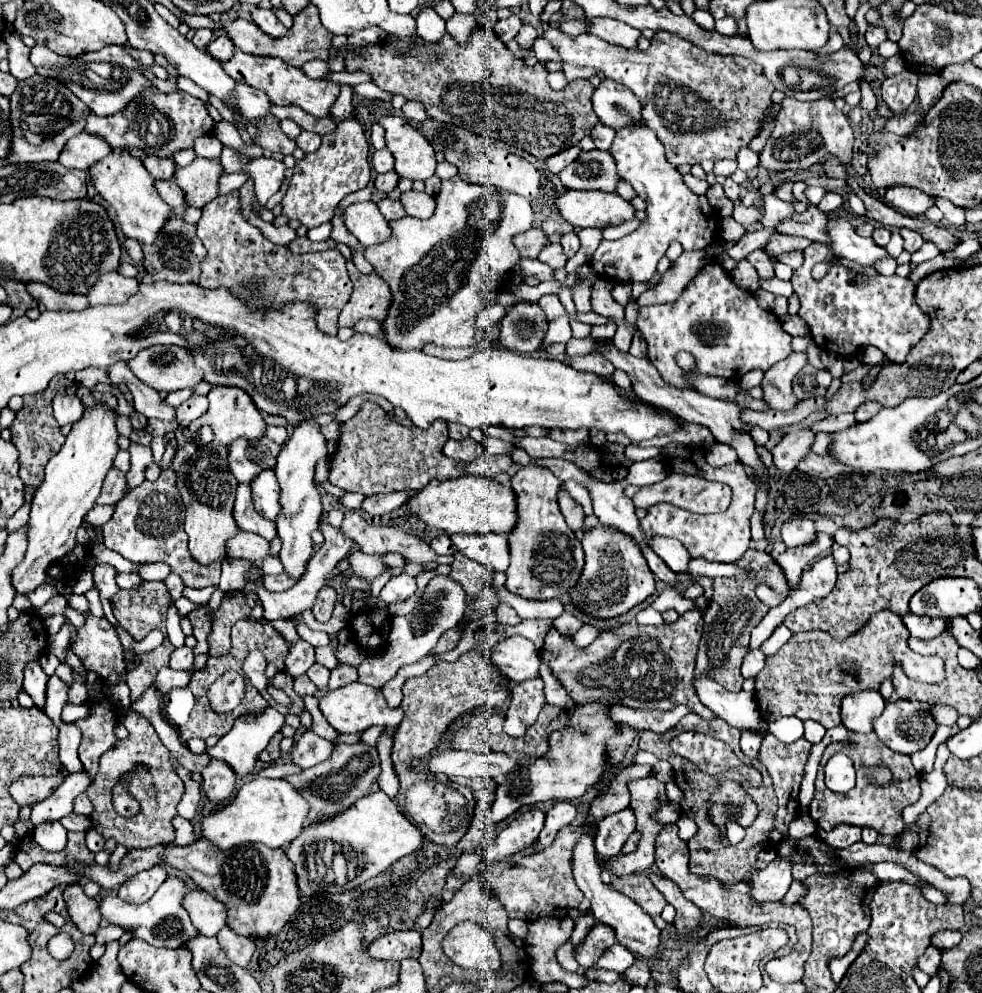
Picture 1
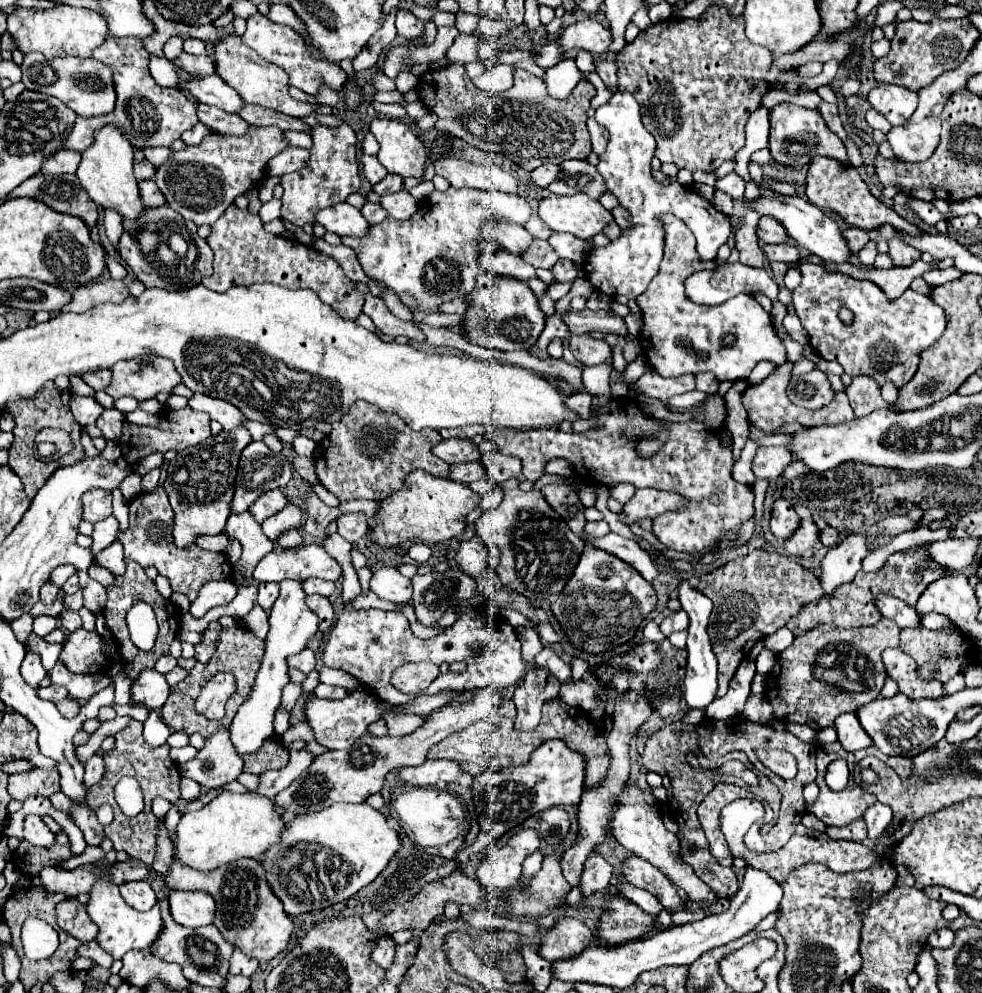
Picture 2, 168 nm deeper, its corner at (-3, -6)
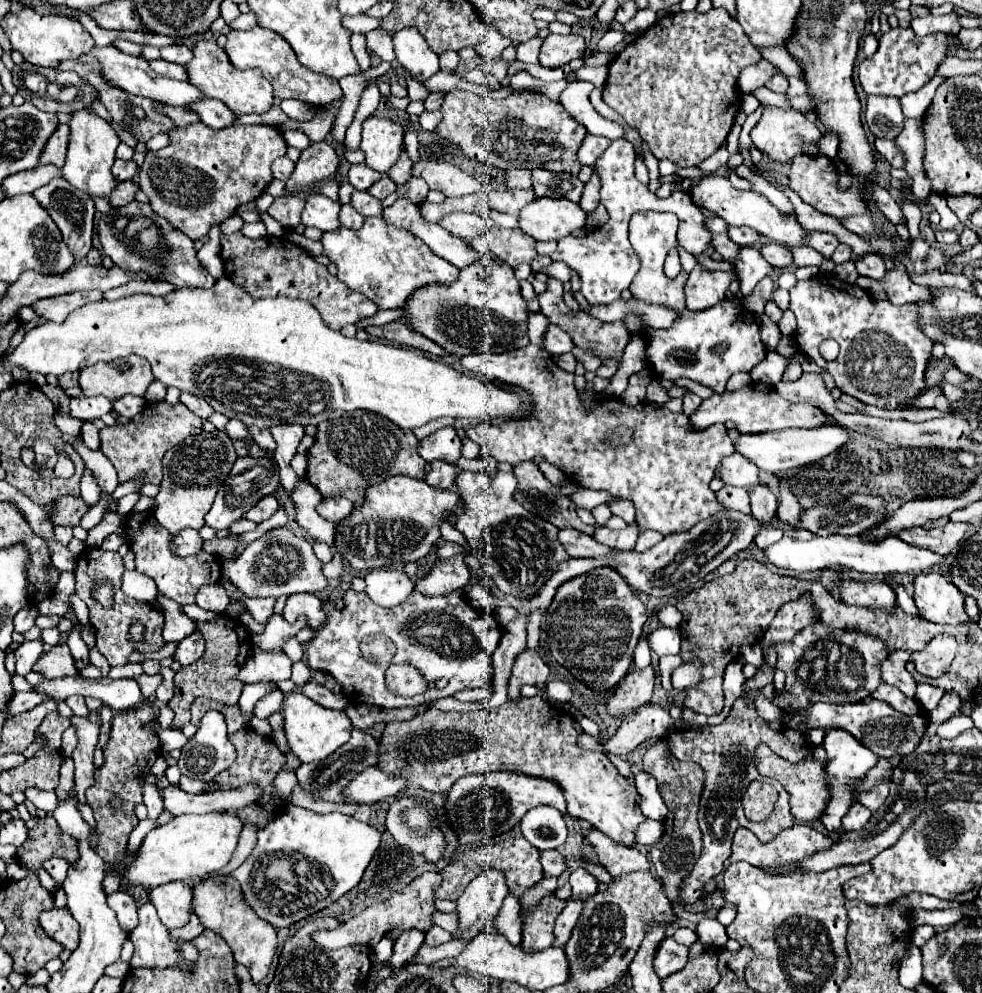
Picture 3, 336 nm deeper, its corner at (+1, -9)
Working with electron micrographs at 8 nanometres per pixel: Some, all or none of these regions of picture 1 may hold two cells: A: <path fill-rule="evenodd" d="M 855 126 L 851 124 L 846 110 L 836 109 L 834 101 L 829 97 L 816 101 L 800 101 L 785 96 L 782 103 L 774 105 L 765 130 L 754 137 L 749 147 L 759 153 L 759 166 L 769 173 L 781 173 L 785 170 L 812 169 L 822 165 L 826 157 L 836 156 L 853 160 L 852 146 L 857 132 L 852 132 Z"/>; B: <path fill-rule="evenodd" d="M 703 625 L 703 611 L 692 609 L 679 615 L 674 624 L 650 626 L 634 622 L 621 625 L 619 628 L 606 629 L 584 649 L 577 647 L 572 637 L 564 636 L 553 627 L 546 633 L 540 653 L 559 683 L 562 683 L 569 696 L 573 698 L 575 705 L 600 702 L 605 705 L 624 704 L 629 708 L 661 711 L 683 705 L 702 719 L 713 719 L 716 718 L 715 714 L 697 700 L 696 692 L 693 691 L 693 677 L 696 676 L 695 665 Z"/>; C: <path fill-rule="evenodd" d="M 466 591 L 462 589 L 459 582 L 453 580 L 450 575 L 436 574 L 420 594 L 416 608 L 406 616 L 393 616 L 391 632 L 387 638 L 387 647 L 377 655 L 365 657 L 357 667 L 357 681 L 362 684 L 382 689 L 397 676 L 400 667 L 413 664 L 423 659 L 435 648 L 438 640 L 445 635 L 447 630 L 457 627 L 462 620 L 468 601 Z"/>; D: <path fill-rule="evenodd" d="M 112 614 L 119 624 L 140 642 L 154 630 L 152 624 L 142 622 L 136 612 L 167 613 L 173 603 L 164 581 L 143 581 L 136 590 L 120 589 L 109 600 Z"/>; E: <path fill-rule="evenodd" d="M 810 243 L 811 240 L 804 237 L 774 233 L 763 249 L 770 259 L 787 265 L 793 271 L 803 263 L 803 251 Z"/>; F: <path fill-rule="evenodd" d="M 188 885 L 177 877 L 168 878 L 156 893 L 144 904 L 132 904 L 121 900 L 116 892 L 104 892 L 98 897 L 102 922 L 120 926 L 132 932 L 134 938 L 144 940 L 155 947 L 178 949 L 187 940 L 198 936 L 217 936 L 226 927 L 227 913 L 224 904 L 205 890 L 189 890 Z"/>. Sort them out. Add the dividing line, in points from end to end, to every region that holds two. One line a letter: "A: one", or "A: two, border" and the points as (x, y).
A: two, border (779, 105), (773, 121), (773, 128), (760, 153)
B: one
C: one
D: one
E: two, border (802, 251), (787, 251), (774, 259)
F: two, border (189, 890), (183, 896), (180, 904), (187, 913), (192, 926), (198, 932)

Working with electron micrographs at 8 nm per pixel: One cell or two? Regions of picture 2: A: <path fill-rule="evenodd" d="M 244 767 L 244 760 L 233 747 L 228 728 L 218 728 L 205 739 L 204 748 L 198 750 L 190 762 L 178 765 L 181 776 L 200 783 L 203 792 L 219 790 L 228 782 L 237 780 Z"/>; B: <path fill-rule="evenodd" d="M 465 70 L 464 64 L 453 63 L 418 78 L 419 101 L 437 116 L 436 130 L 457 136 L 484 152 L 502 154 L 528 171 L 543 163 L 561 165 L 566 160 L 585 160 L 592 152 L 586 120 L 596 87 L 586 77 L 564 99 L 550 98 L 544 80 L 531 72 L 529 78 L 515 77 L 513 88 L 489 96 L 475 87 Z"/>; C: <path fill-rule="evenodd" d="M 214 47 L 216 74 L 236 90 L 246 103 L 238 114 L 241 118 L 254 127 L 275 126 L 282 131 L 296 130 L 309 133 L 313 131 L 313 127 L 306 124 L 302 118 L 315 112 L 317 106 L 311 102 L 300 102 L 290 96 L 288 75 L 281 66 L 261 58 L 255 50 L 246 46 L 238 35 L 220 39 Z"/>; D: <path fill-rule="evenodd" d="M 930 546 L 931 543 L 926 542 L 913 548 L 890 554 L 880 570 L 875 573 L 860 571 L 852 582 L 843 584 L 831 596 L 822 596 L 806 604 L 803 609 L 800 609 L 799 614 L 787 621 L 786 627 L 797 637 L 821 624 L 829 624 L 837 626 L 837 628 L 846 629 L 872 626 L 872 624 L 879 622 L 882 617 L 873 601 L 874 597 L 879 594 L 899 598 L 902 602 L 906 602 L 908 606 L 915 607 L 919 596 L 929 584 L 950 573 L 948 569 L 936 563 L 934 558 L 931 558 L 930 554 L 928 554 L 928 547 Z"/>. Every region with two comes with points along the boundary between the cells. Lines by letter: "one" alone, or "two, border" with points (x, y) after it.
A: one
B: one
C: two, border (246, 103), (255, 103), (263, 107), (277, 109), (301, 119)
D: one

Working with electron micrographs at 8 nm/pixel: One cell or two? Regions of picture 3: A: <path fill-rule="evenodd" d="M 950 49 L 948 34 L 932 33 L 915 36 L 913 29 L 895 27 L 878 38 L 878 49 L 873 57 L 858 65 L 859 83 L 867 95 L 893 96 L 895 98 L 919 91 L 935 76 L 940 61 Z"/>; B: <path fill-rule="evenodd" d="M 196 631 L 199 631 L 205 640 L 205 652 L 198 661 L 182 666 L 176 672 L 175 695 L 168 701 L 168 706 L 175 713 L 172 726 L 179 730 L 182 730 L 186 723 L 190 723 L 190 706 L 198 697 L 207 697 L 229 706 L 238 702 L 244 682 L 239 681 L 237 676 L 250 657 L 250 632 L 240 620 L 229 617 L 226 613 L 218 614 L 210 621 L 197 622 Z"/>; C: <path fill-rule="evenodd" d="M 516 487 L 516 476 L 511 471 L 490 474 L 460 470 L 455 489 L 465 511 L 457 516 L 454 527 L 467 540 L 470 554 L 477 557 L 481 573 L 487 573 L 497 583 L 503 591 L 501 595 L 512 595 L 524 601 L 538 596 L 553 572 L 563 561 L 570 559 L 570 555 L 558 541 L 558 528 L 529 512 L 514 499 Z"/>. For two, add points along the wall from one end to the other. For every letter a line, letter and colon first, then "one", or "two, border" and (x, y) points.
A: one
B: one
C: one

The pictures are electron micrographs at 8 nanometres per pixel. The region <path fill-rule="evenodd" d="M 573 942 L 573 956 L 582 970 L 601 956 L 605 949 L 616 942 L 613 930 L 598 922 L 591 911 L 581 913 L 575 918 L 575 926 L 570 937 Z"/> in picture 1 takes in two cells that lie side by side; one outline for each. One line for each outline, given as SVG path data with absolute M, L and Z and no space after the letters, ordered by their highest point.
M591 911L581 913L580 916L575 918L575 926L570 937L573 945L579 944L582 939L584 939L589 932L589 928L592 928L595 922L597 922L597 920L594 918L594 915L591 914Z
M597 921L589 928L584 939L579 944L573 945L573 956L582 970L589 969L589 965L592 965L593 961L615 942L613 930Z

